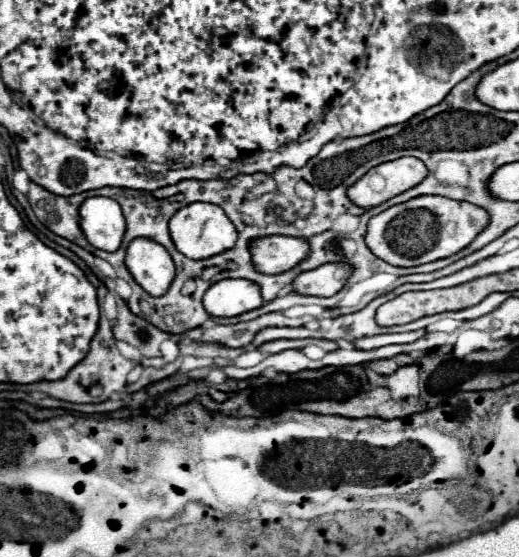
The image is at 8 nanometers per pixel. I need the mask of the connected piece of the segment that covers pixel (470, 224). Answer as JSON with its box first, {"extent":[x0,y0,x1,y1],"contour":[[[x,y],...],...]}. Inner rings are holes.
{"extent":[367,195,489,267],"contour":[[[423,195],[393,205],[375,215],[367,225],[367,247],[383,261],[397,267],[415,267],[443,259],[465,249],[489,223],[487,209],[469,201]]]}

